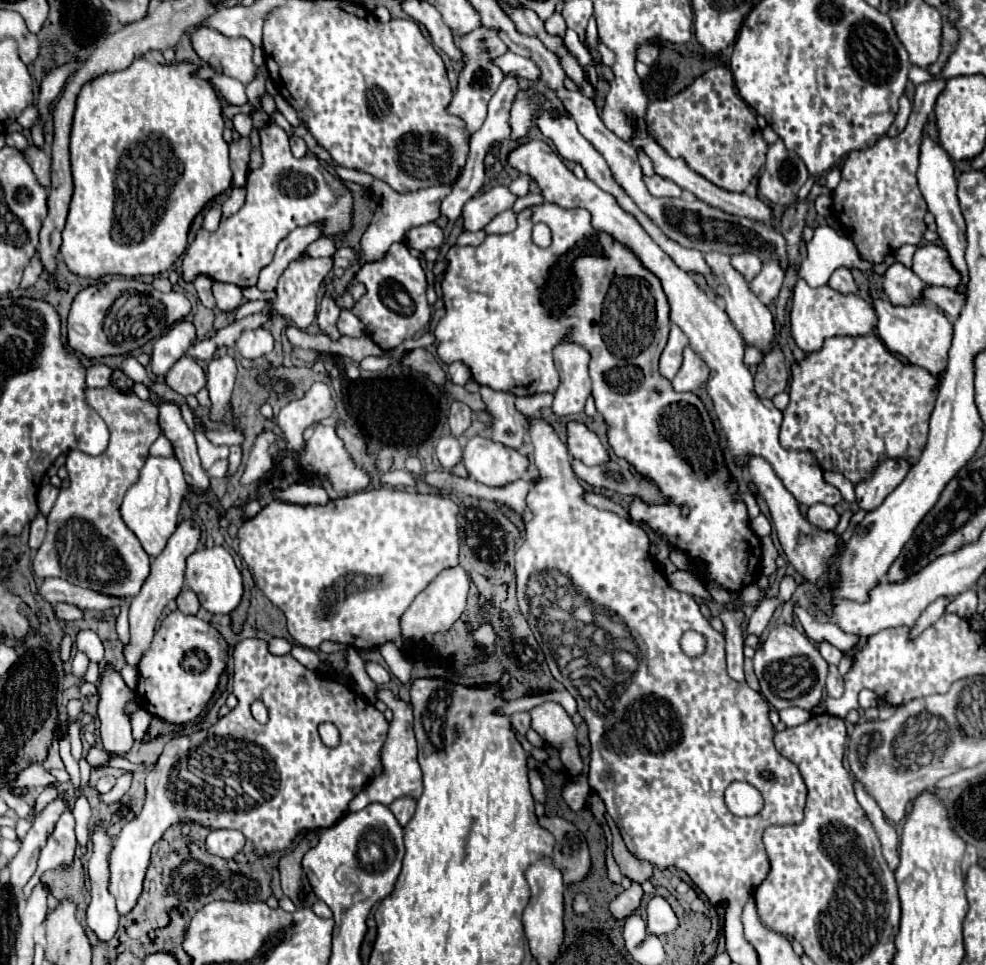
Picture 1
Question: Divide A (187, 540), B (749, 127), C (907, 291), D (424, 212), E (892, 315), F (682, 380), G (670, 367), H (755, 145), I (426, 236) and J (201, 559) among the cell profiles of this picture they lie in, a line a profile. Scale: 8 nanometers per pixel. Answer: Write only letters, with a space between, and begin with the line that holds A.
A
B H
C
D
E
F
G
I
J

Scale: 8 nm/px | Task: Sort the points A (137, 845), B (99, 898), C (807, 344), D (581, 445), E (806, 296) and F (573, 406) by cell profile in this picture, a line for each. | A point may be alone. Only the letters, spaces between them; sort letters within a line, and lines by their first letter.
A
B
C E
D
F

